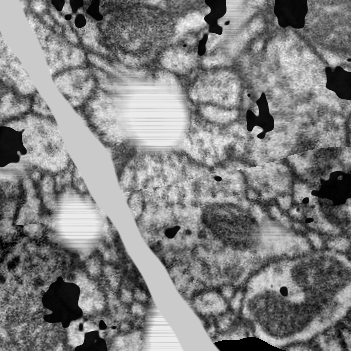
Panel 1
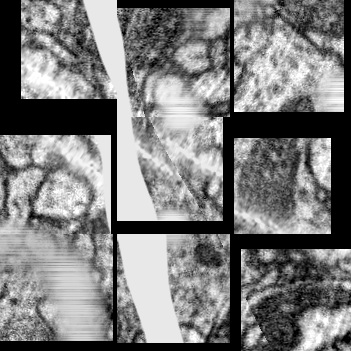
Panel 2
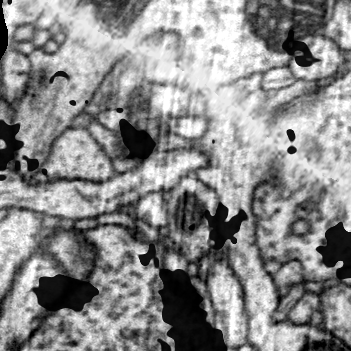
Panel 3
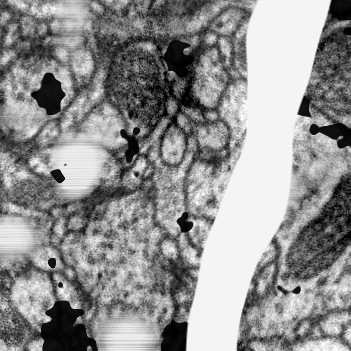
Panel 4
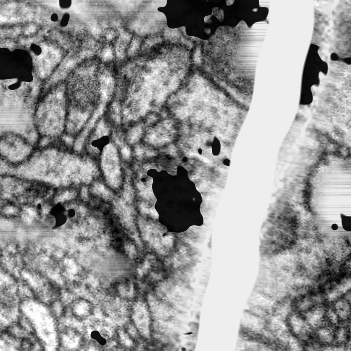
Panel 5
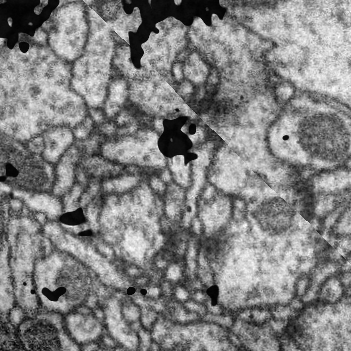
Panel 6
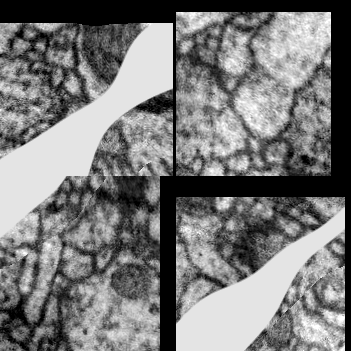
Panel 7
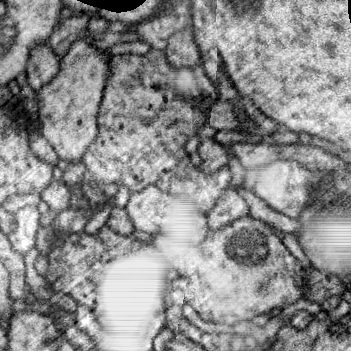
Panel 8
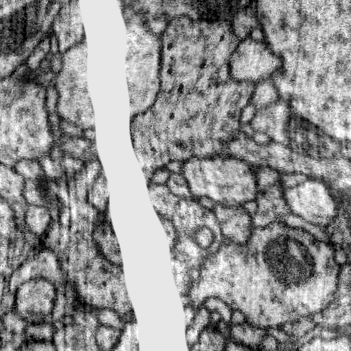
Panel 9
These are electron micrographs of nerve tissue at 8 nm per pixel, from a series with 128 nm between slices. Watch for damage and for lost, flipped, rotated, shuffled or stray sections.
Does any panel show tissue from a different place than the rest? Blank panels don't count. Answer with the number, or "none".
3

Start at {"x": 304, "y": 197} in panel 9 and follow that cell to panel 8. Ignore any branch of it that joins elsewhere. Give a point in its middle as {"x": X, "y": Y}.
{"x": 286, "y": 188}

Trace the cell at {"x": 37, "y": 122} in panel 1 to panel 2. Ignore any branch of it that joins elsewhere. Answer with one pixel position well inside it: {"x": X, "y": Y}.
{"x": 62, "y": 196}

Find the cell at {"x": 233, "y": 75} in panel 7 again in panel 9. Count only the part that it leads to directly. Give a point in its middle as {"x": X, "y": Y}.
{"x": 70, "y": 26}

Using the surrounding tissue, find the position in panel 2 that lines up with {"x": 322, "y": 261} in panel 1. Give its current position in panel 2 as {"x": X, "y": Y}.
{"x": 322, "y": 285}

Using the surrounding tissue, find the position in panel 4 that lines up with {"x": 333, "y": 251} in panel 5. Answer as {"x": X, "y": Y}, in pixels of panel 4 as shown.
{"x": 350, "y": 277}

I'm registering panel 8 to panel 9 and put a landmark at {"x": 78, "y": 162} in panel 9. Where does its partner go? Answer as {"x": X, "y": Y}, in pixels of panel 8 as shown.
{"x": 59, "y": 189}

